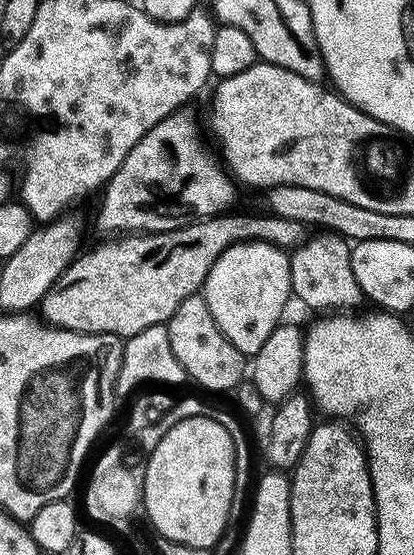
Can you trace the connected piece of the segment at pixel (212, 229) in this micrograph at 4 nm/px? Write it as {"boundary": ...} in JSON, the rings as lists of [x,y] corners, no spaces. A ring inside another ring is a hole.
{"boundary":[[[223,215],[199,222],[196,225],[185,224],[173,233],[149,233],[147,235],[121,235],[115,239],[105,240],[90,253],[73,261],[54,283],[54,287],[44,297],[42,317],[53,329],[69,329],[75,333],[105,333],[121,339],[137,337],[150,327],[167,325],[172,316],[186,303],[186,299],[197,296],[207,283],[207,276],[214,265],[226,255],[228,249],[248,242],[277,245],[285,251],[296,251],[309,240],[309,226],[271,215],[264,217],[232,217]]]}

